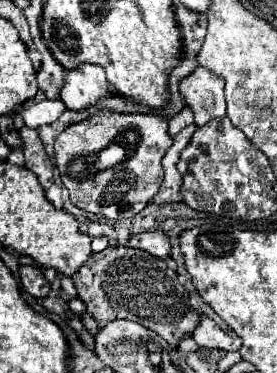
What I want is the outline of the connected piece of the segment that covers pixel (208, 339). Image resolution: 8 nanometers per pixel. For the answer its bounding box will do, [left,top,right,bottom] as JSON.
[193,316,241,352]

